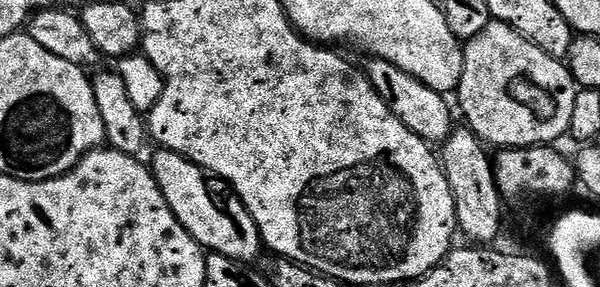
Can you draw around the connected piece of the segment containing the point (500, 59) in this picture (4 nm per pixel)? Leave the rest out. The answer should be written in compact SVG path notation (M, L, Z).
M495 19L471 37L463 51L460 109L468 120L467 128L481 141L500 149L517 149L552 145L568 133L578 86L561 58L546 55L542 47Z

